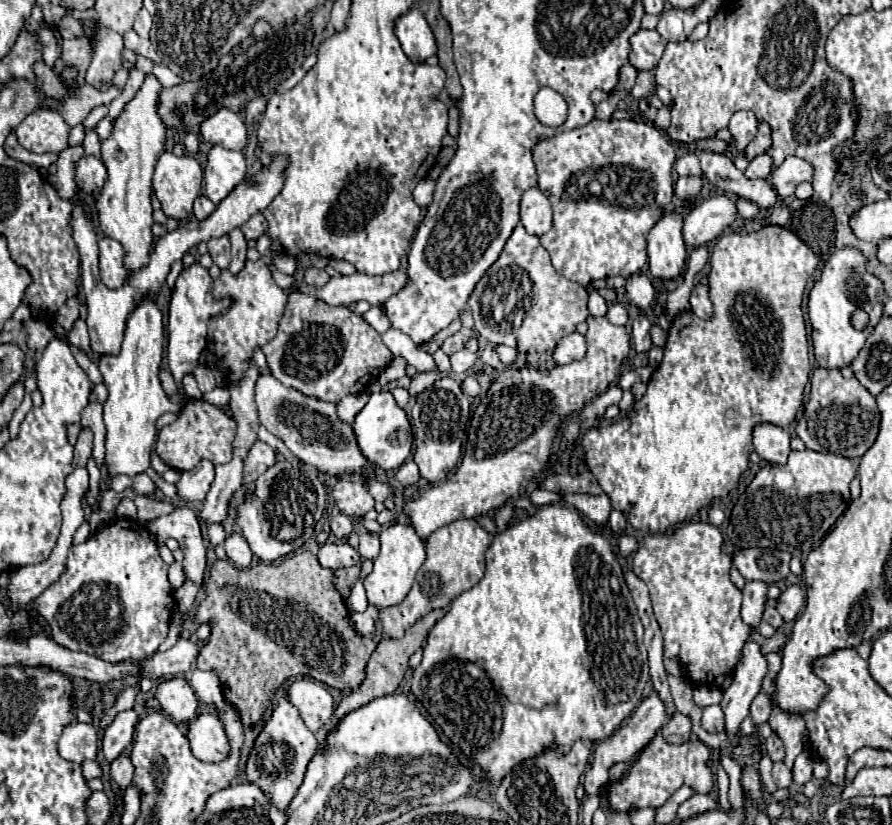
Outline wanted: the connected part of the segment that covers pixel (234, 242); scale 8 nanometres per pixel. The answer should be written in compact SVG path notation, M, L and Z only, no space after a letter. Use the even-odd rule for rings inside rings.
M233 230L229 234L229 240L231 240L231 274L239 274L239 270L243 270L245 266L245 252L247 252L247 242L241 234L241 230Z

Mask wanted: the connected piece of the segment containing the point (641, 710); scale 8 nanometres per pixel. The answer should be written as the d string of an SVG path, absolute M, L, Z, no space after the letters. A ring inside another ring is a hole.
M651 692L651 696L645 698L641 702L641 706L633 712L633 716L629 718L629 724L625 724L619 730L615 730L615 734L611 734L607 740L601 740L601 742L595 744L595 752L593 752L593 758L591 758L591 768L585 772L585 778L583 778L585 792L589 796L599 796L601 790L603 790L603 786L607 784L607 772L609 772L609 768L613 764L617 764L617 762L631 760L635 752L639 752L643 746L647 746L647 742L665 724L665 720L667 720L667 712L665 712L663 702L657 696L657 692Z

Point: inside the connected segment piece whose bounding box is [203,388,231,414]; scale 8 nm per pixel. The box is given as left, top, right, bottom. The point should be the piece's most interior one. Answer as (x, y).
(219, 397)

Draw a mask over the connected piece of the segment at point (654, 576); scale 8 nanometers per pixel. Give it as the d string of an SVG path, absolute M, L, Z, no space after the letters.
M687 522L671 532L647 534L641 544L639 552L633 556L633 572L649 586L653 612L659 622L663 635L664 658L679 658L683 676L691 682L691 686L713 686L719 676L731 676L735 666L741 662L741 650L745 642L753 640L759 642L763 654L781 652L787 636L783 632L775 632L769 638L763 638L757 630L751 630L741 618L741 590L729 580L731 558L721 552L723 536L719 528L709 522Z

